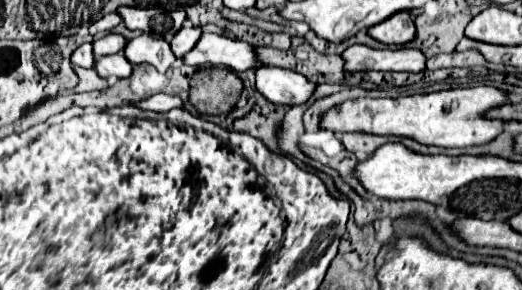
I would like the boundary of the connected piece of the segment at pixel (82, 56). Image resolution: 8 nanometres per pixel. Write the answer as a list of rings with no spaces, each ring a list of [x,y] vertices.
[[[82,44],[72,52],[72,64],[80,68],[92,68],[94,66],[94,54],[90,44]]]

